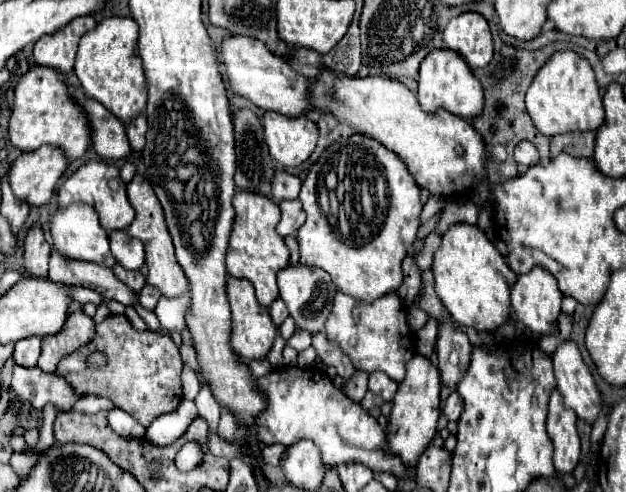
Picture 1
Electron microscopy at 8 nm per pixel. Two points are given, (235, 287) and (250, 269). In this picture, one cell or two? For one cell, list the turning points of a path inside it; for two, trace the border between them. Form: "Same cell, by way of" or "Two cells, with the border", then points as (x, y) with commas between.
Two cells, with the border (229, 275), (250, 280), (254, 285), (258, 302), (268, 308)

